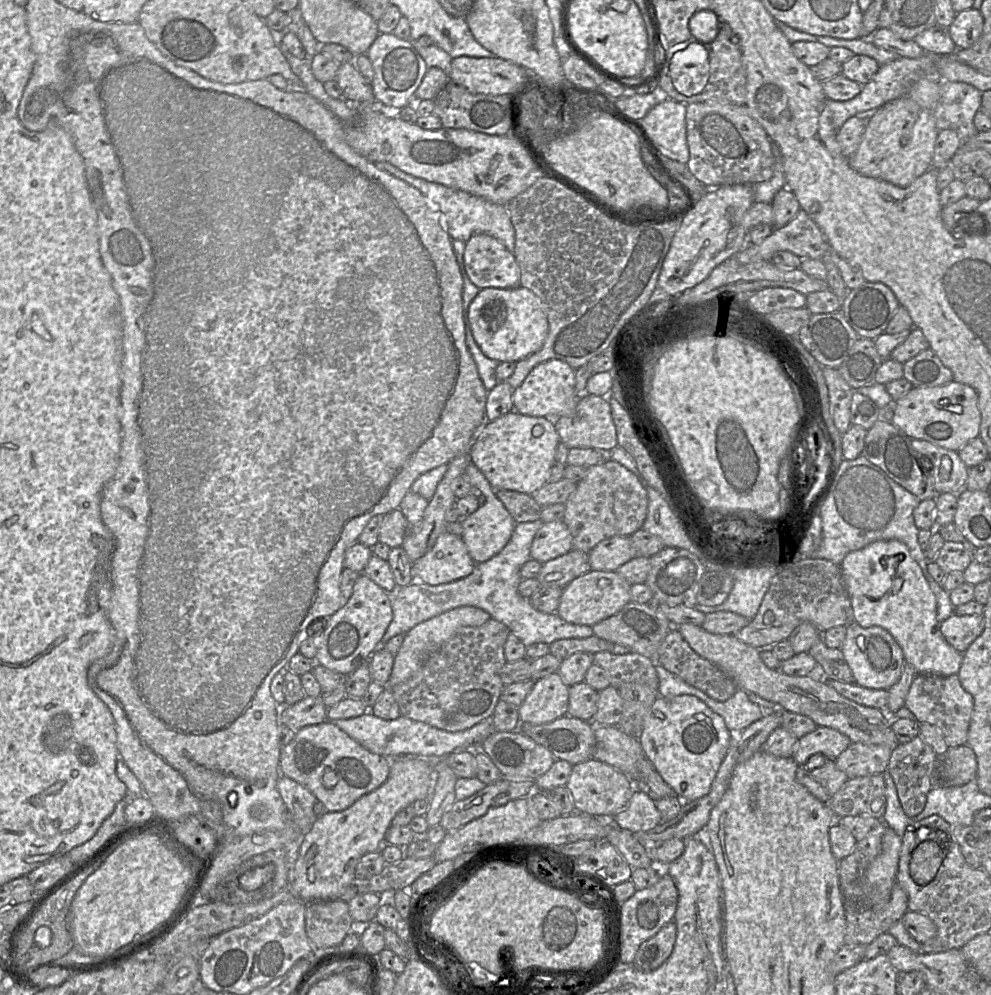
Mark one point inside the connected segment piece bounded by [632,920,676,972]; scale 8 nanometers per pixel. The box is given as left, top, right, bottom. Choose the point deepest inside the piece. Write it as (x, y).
(652, 953)

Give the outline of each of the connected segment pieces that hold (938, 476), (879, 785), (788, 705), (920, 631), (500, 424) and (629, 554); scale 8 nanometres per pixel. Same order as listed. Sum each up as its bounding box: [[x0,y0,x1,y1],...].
[[912,439,968,493],[825,774,886,819],[677,623,900,749],[839,540,963,676],[468,410,559,494],[588,536,636,571]]

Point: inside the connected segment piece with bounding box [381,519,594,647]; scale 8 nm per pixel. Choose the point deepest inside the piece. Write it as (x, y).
(493, 585)

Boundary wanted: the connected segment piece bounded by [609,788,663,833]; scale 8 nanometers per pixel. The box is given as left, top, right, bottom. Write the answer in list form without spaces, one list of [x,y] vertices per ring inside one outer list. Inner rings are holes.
[[[634,788],[625,809],[609,818],[609,821],[616,827],[632,833],[651,830],[663,821],[655,802],[644,792]]]

